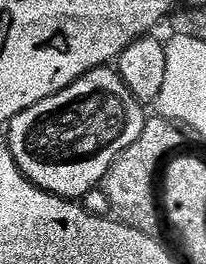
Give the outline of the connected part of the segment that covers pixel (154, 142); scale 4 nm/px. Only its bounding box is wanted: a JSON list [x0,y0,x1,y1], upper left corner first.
[101,115,184,238]

